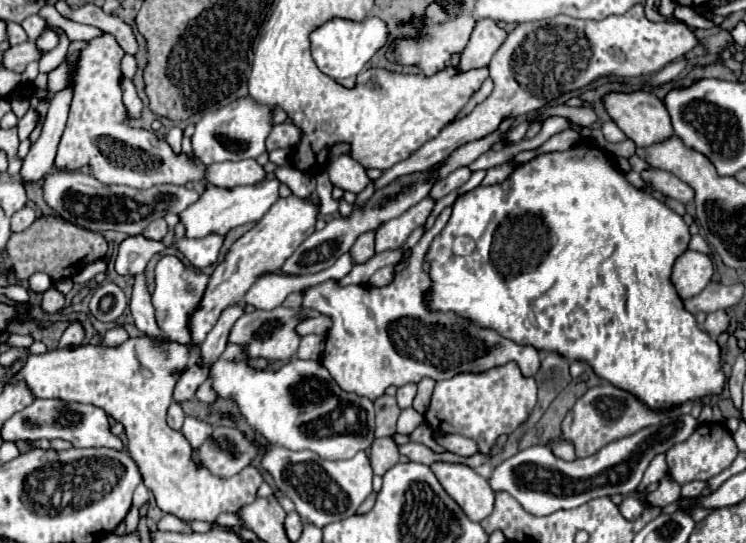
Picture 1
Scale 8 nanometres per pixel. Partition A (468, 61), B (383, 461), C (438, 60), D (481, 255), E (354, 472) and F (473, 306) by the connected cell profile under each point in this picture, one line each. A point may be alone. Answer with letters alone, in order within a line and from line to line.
A
B
C
D F
E

